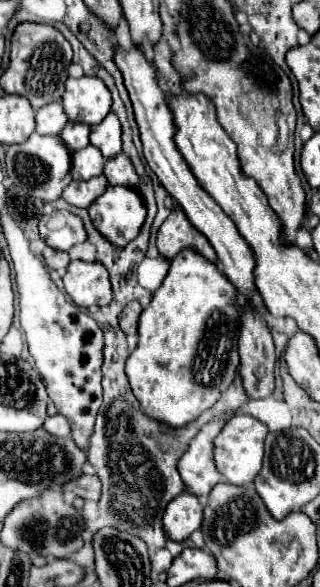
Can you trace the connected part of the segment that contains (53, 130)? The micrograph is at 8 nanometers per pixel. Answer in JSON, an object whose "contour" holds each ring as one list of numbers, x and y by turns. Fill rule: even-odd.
{"contour":[[48,103,48,107,42,107,36,111,36,131,40,135,58,135,64,125,68,123,68,117,62,109,62,103]]}

